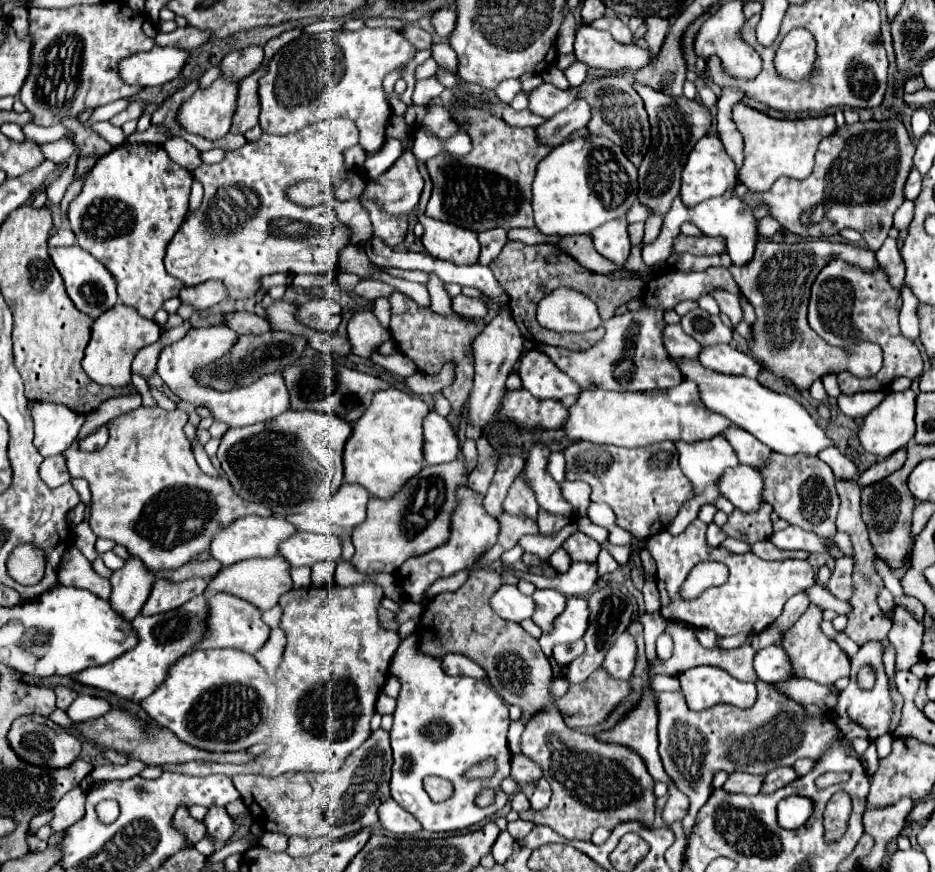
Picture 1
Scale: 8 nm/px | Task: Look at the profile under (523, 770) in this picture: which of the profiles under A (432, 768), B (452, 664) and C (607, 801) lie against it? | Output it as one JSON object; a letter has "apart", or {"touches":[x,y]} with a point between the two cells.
{"A":{"touches":[510,765]},"B":"apart","C":{"touches":[534,762]}}

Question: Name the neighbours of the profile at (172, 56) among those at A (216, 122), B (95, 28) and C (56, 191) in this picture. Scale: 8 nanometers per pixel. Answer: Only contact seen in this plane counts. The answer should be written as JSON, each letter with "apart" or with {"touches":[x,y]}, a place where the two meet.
{"A":"apart","B":{"touches":[125,58]},"C":"apart"}

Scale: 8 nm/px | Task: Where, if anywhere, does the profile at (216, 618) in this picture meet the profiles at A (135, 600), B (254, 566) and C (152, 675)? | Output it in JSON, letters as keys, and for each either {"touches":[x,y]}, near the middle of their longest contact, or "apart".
{"A":"apart","B":{"touches":[238,597]},"C":{"touches":[205,623]}}

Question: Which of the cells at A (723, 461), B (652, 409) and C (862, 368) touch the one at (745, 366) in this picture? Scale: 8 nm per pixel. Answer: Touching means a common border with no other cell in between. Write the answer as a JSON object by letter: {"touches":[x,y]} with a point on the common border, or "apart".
{"A":"apart","B":"apart","C":{"touches":[754,358]}}

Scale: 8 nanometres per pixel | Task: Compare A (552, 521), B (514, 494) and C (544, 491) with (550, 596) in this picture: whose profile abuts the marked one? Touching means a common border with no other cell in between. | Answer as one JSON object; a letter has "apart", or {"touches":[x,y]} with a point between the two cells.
{"A":"apart","B":"apart","C":"apart"}

